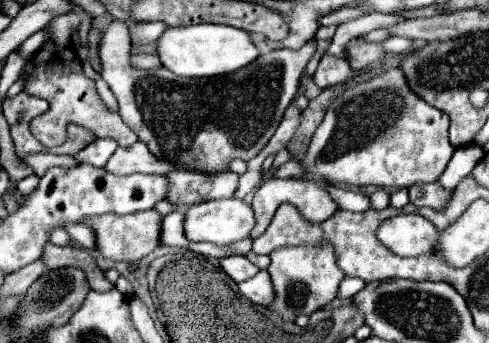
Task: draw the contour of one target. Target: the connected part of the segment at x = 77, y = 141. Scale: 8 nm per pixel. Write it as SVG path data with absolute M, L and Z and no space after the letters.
M68 125L68 127L66 127L66 135L68 135L66 143L60 145L60 147L54 147L54 149L52 149L54 153L74 155L74 153L78 153L80 149L84 149L86 145L90 145L90 143L96 139L90 131L86 131L84 127L78 127L78 125Z

